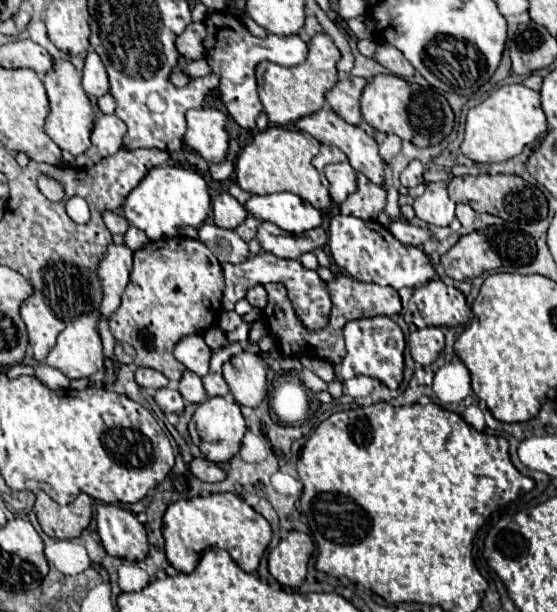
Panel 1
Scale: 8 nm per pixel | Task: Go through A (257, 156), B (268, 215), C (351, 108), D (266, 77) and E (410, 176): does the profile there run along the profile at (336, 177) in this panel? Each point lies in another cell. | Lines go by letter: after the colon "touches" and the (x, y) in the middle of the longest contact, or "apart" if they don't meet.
A: touches (326, 187)
B: apart
C: apart
D: apart
E: apart

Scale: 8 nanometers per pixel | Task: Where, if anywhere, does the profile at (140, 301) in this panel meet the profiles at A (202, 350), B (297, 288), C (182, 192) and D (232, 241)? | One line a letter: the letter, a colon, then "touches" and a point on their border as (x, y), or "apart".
A: touches (177, 343)
B: touches (224, 287)
C: touches (165, 238)
D: touches (210, 251)

